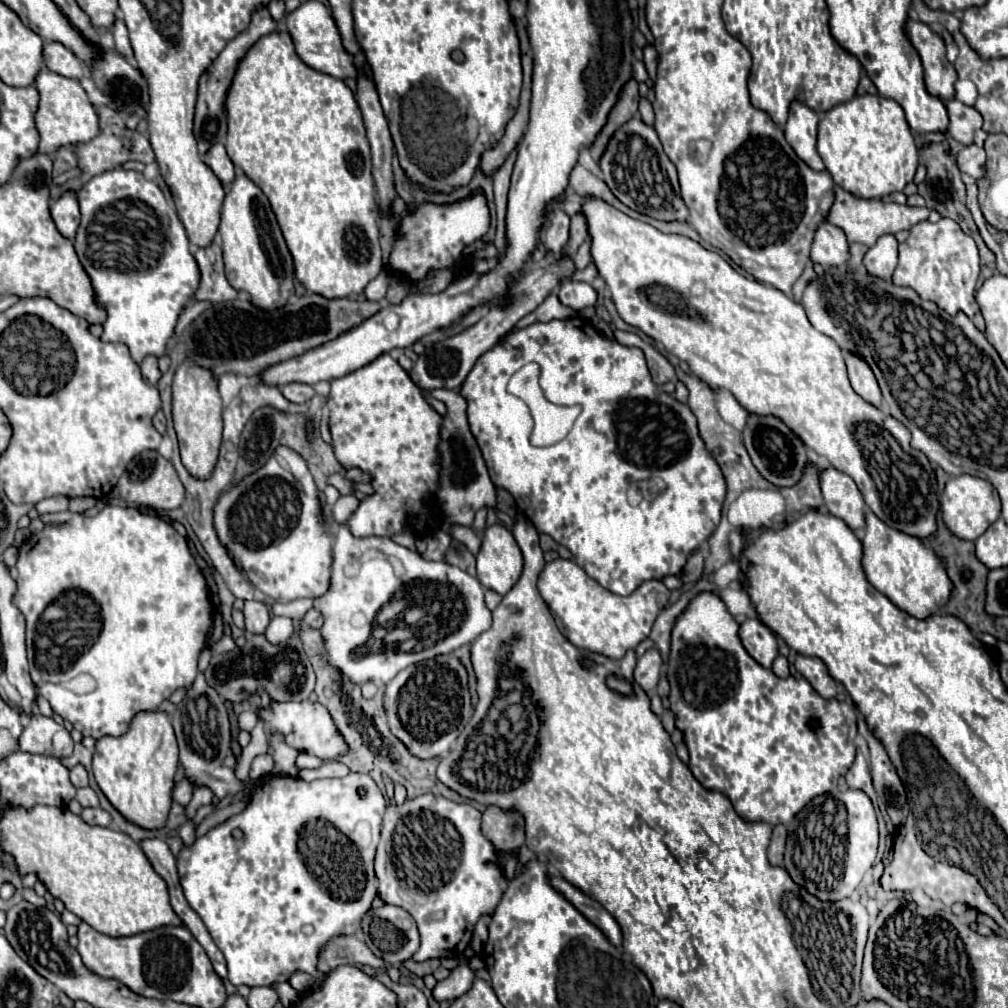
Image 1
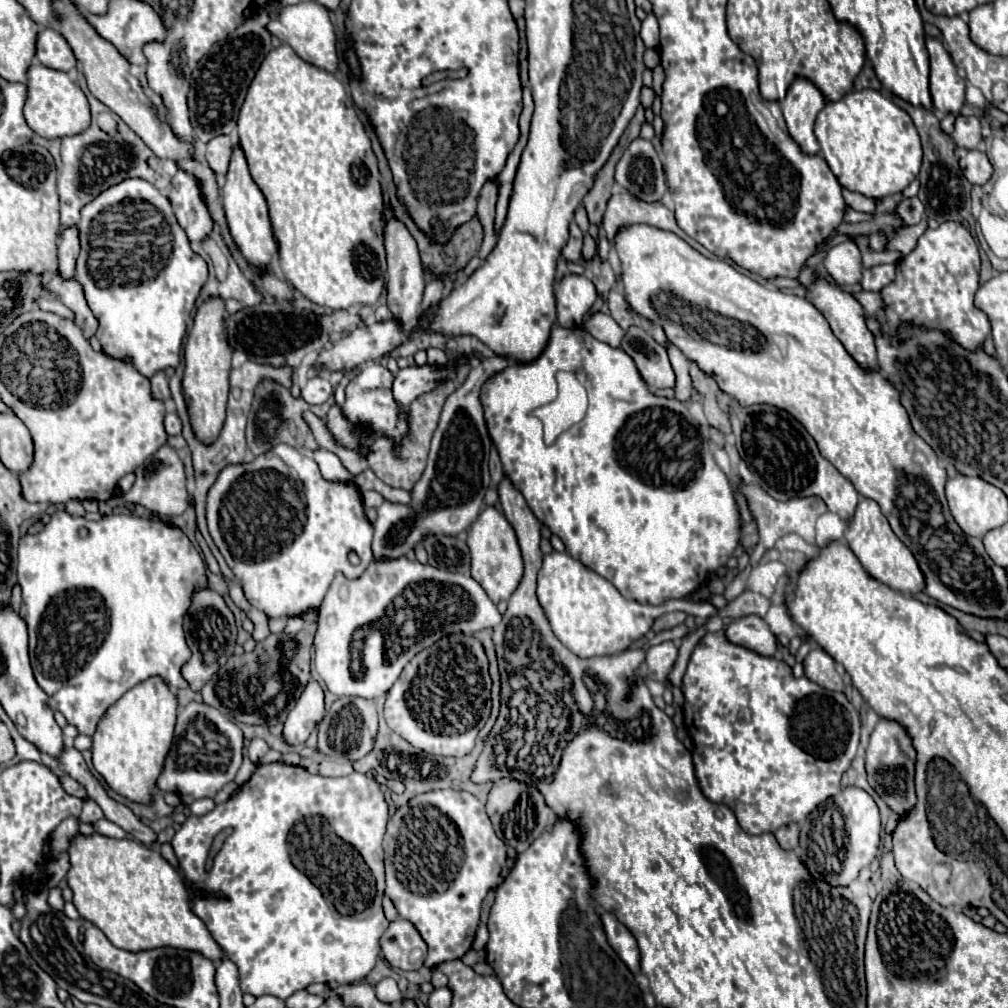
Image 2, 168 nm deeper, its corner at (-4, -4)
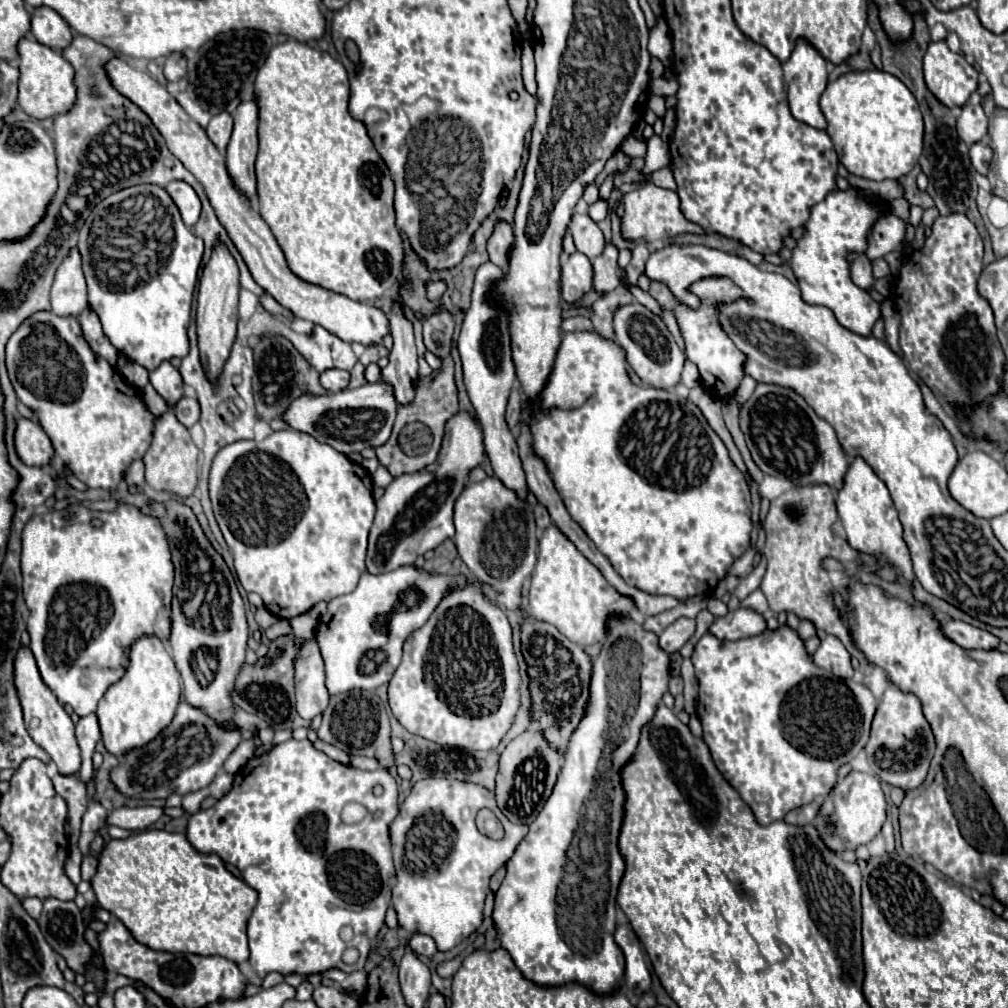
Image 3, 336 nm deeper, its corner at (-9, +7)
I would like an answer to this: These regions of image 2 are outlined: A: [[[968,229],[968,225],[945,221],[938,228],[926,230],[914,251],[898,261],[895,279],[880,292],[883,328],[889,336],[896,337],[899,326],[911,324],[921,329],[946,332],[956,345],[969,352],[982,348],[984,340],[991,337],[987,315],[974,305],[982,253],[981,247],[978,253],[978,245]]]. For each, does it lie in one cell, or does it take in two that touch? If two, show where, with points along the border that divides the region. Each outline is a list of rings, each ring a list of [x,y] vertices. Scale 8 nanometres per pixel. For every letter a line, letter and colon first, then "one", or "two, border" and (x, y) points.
A: one

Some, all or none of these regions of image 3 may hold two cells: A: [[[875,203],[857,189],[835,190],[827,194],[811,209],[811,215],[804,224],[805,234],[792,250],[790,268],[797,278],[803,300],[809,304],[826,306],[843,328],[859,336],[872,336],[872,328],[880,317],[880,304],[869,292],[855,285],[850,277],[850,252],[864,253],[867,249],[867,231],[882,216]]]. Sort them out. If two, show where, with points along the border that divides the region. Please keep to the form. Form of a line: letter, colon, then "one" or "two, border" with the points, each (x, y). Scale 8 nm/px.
A: one

